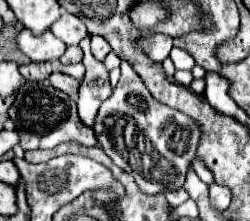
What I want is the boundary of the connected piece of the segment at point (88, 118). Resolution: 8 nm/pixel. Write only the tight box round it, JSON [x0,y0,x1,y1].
[77,34,113,127]

